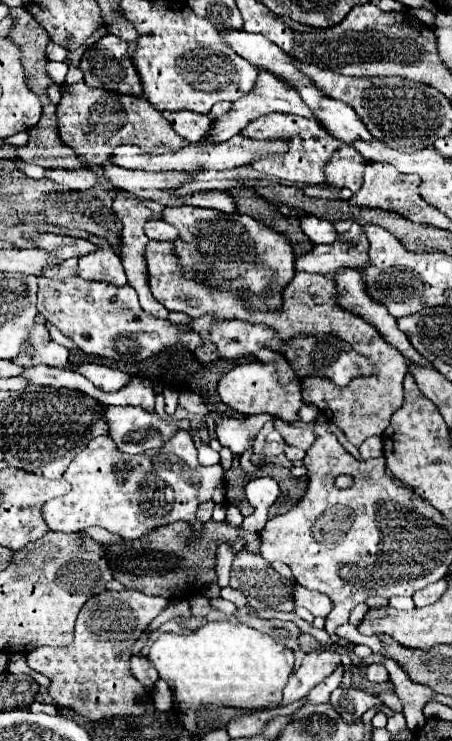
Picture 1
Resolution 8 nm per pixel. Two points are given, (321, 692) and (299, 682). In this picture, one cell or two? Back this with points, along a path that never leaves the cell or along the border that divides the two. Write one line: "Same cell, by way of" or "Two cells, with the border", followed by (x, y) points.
Two cells, with the border (307, 697), (309, 695), (309, 692), (313, 688), (315, 688), (317, 684), (323, 683), (323, 680), (326, 680), (327, 676), (330, 676), (341, 665)

